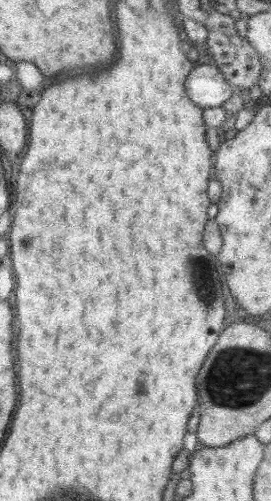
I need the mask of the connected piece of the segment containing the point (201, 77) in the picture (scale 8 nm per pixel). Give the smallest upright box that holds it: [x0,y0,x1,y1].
[185,65,233,108]

